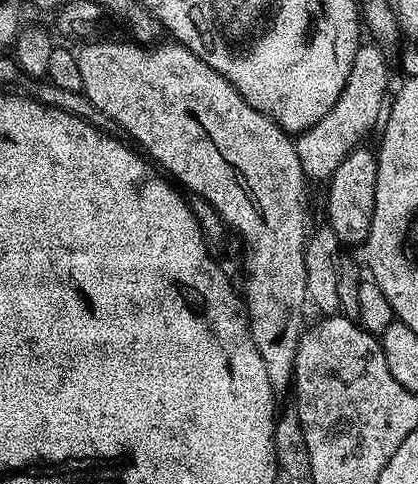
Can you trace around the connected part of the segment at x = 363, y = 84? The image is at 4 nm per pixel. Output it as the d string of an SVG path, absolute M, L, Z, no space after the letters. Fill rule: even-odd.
M367 42L359 46L347 76L347 83L334 108L318 124L296 137L296 152L308 179L327 180L346 156L362 145L364 136L374 131L379 106L385 100L385 90L389 84L389 68L385 64L384 55L386 56L384 49L377 44Z

